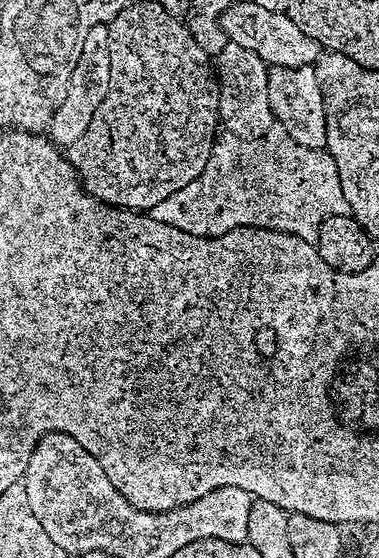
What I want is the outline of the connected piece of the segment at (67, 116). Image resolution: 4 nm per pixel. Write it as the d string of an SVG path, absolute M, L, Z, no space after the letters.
M97 25L88 31L84 39L84 47L80 51L80 59L76 59L76 68L72 71L72 79L68 79L68 95L64 95L64 103L60 103L56 115L52 115L52 123L48 136L55 145L69 147L88 131L92 118L104 103L104 95L108 95L108 79L110 78L110 52L108 51L109 25Z

